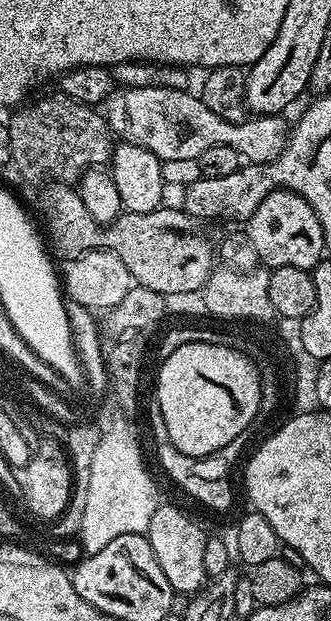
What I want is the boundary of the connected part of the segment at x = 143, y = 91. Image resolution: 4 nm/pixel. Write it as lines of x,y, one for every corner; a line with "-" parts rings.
136,85
133,89
117,88
102,102
102,112
104,120
108,122
108,128
120,141
132,141
136,145
146,147
146,151
150,151
156,156
161,163
169,163
168,161
192,161
192,163
199,162
202,151
208,150
209,147
234,147
234,151
240,153
241,158
245,162
253,165
264,165
268,161
272,161
284,150
284,145
288,142
288,135
290,132
289,122
284,122
285,119
280,115
252,115
242,121
227,121
222,119
222,115
214,115
214,111
210,111
207,101
203,101
195,92
187,93
184,89
171,89
168,85

